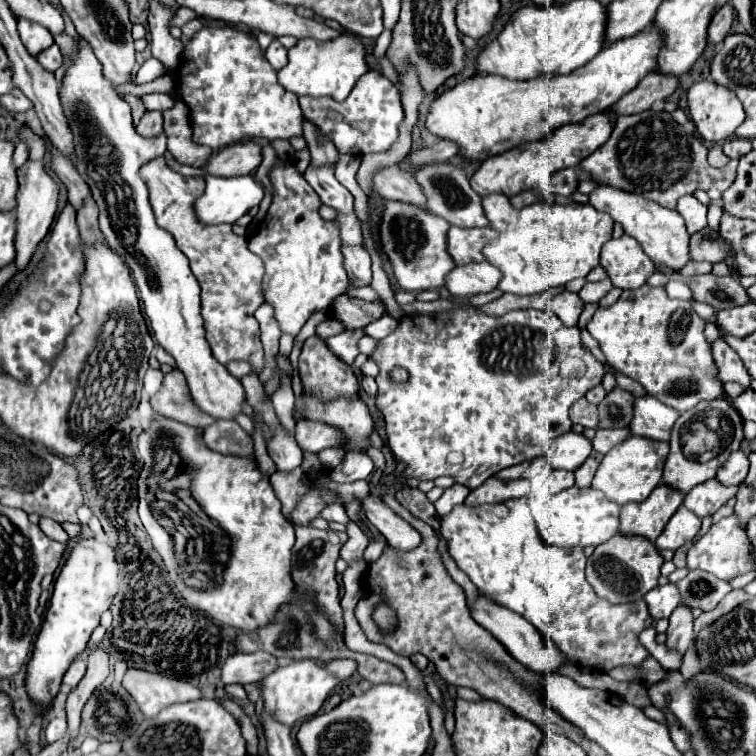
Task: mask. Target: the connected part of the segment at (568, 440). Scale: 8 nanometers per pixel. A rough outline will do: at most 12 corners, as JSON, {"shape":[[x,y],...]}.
{"shape":[[584,434],[558,436],[546,450],[552,468],[576,470],[592,452]]}

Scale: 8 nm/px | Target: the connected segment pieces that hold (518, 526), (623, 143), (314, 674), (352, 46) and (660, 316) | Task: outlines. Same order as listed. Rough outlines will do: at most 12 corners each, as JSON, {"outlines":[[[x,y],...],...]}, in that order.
{"outlines":[[[526,498],[458,504],[458,568],[562,654],[638,666],[646,602],[608,604]],[[668,112],[618,118],[580,164],[594,182],[666,208],[720,200],[738,162],[712,168]],[[320,660],[262,680],[264,710],[292,726],[338,684]],[[298,40],[278,82],[344,100],[366,72],[362,40]],[[646,284],[586,330],[666,406],[730,400],[688,300]]]}

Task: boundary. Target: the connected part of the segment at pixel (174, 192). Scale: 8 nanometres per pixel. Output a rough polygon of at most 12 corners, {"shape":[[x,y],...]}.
{"shape":[[164,156],[138,174],[158,226],[174,236],[202,288],[214,358],[264,350],[254,312],[262,260],[228,224],[198,222],[204,178]]}

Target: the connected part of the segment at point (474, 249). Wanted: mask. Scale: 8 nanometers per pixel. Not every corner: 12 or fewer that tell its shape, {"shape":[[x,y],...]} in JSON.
{"shape":[[492,228],[448,230],[456,266],[482,262],[482,246],[498,236]]}

